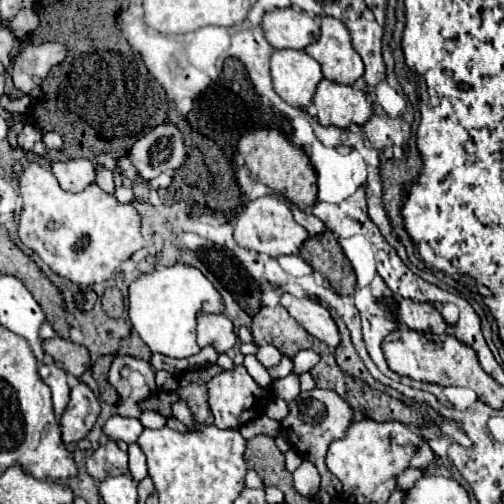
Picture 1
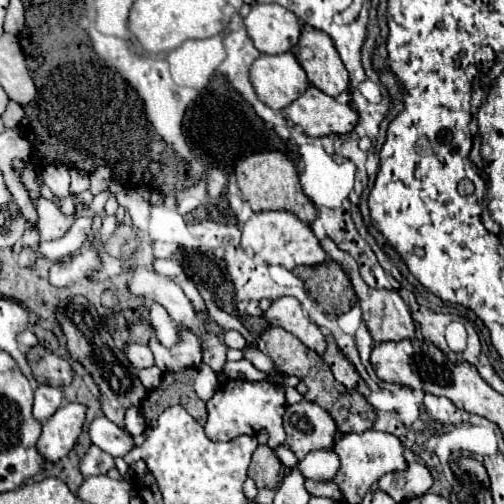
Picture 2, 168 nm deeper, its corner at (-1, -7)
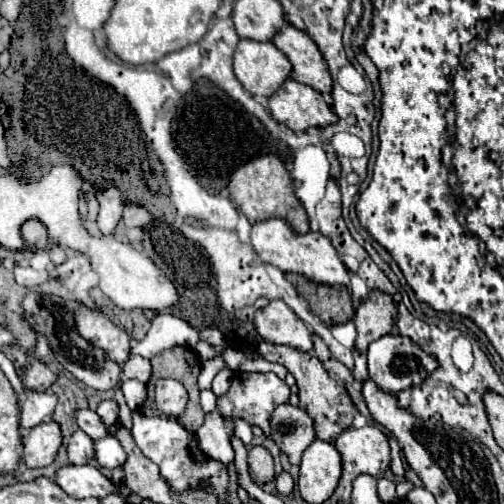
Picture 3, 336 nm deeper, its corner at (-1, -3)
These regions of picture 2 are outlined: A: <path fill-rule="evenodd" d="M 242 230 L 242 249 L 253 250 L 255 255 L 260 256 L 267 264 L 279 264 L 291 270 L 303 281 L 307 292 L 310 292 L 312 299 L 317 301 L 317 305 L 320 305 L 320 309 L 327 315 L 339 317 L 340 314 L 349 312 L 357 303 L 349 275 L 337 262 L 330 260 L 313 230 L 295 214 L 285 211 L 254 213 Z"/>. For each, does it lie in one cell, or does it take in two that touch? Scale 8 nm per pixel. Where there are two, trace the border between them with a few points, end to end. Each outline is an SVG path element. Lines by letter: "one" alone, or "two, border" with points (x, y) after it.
A: two, border (329, 258), (324, 263), (314, 266), (297, 265), (292, 271)

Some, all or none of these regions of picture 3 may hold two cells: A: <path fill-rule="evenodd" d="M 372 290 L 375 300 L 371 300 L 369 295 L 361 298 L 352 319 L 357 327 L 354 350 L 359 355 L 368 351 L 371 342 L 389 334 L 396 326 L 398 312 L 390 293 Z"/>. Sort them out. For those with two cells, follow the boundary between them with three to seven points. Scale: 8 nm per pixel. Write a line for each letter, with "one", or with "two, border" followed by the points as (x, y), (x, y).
A: one

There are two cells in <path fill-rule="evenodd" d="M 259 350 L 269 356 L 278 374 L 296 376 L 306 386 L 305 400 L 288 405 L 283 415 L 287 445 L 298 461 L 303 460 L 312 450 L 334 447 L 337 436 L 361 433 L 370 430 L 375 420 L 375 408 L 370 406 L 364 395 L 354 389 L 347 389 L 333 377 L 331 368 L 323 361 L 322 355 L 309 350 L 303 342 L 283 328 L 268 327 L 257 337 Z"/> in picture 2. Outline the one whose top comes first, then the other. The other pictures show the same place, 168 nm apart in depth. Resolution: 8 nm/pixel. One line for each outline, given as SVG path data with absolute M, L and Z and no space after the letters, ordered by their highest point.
M268 327L257 337L259 350L269 356L278 374L296 376L306 386L305 400L315 402L329 412L337 427L337 436L350 433L361 433L370 430L375 420L375 408L370 406L364 395L354 389L347 389L333 377L331 368L323 361L322 355L309 350L303 342L283 328Z
M302 400L288 405L283 415L287 445L298 461L312 450L334 447L337 427L329 412L315 402Z

